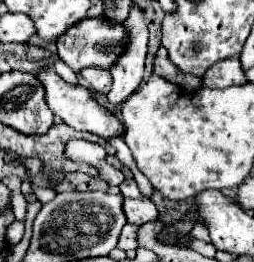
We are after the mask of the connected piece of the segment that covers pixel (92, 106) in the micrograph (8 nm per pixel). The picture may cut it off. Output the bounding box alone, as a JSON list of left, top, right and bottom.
[38,71,124,141]

